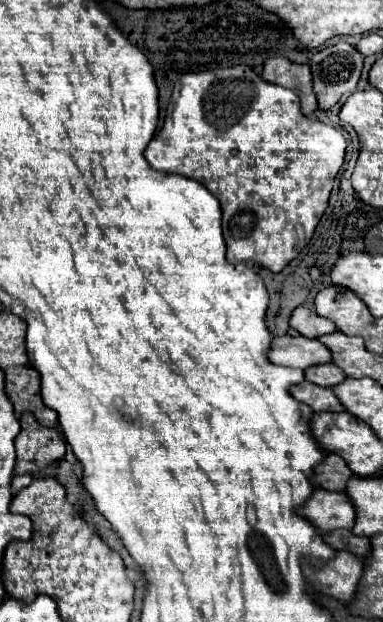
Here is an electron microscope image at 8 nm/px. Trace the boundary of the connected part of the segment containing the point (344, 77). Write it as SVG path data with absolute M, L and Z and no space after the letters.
M337 42L313 54L309 66L319 110L331 110L343 96L355 90L363 68L363 56L349 42Z

